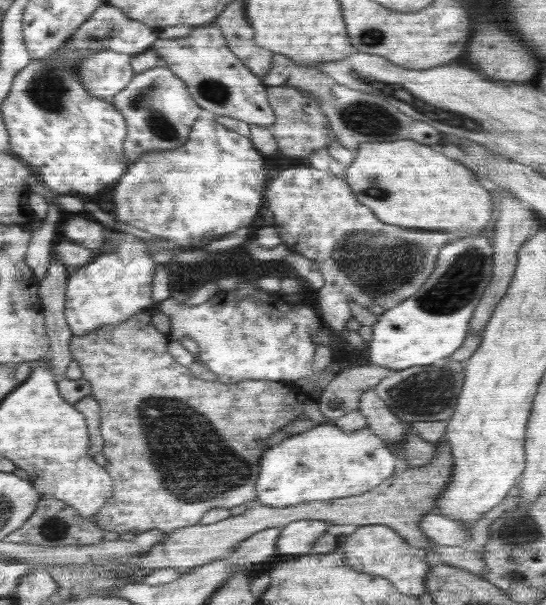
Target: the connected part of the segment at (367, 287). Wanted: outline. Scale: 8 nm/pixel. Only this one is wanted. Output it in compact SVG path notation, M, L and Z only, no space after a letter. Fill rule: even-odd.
M310 165L292 166L283 171L288 171L288 177L277 175L272 178L266 190L267 209L273 215L272 225L282 238L283 244L292 252L298 251L300 255L315 260L326 283L324 289L332 287L332 291L348 291L342 295L364 308L374 305L388 310L412 297L434 271L440 249L446 243L458 239L454 233L446 231L408 231L402 227L380 223L374 213L356 199L342 176Z

